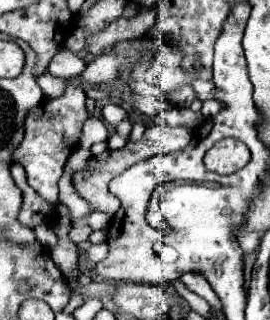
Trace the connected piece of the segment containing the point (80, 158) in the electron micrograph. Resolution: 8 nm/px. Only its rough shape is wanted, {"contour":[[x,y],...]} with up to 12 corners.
{"contour":[[73,151],[73,173],[83,169],[91,151]]}

